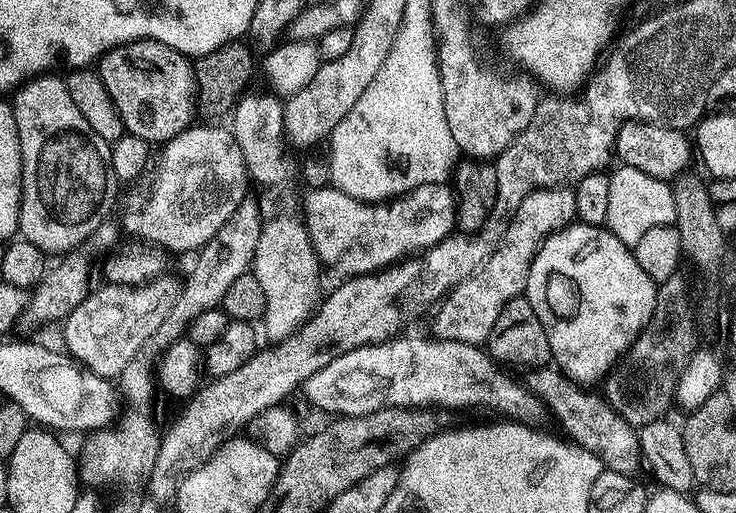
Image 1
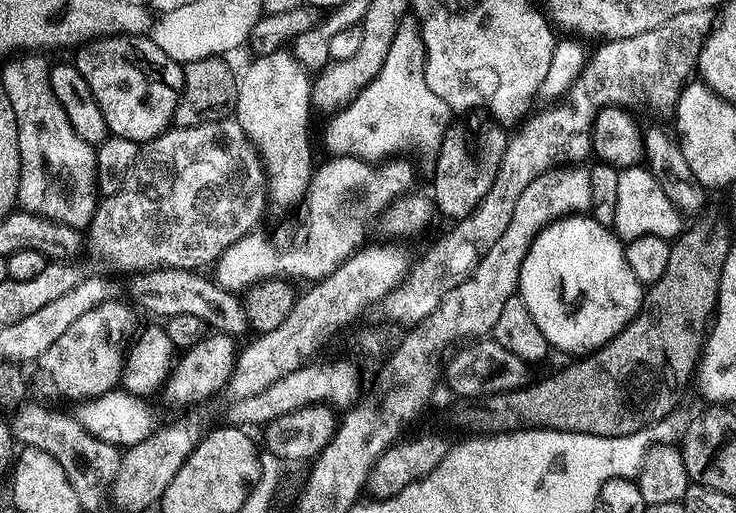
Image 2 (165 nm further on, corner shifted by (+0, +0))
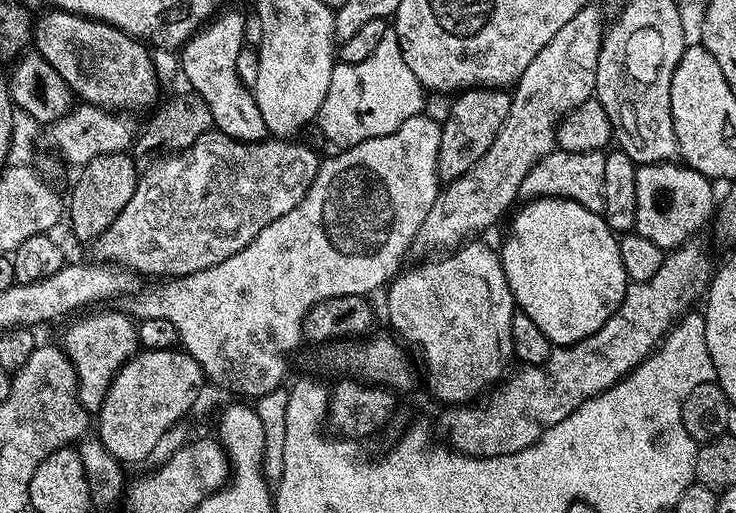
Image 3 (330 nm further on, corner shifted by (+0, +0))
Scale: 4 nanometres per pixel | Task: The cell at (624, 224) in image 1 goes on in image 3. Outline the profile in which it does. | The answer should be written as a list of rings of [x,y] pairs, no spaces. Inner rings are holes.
[[[680,162],[666,164],[641,164],[636,169],[636,186],[638,214],[634,231],[642,238],[650,238],[654,246],[665,250],[675,250],[688,243],[697,235],[700,227],[707,225],[714,215],[714,196],[712,200],[713,181],[698,174],[692,168]]]

